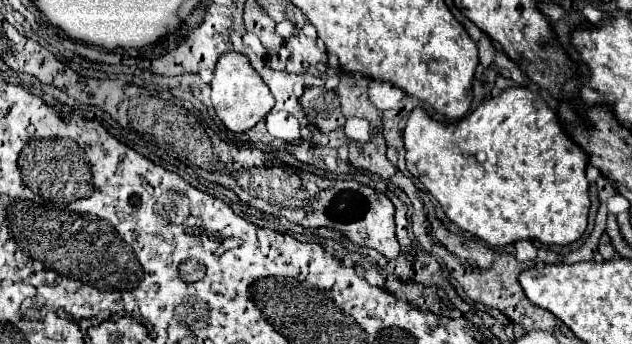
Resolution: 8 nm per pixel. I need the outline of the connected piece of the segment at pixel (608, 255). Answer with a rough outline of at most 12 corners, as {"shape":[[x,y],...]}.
{"shape":[[606,234],[600,238],[598,252],[604,260],[616,258]]}

